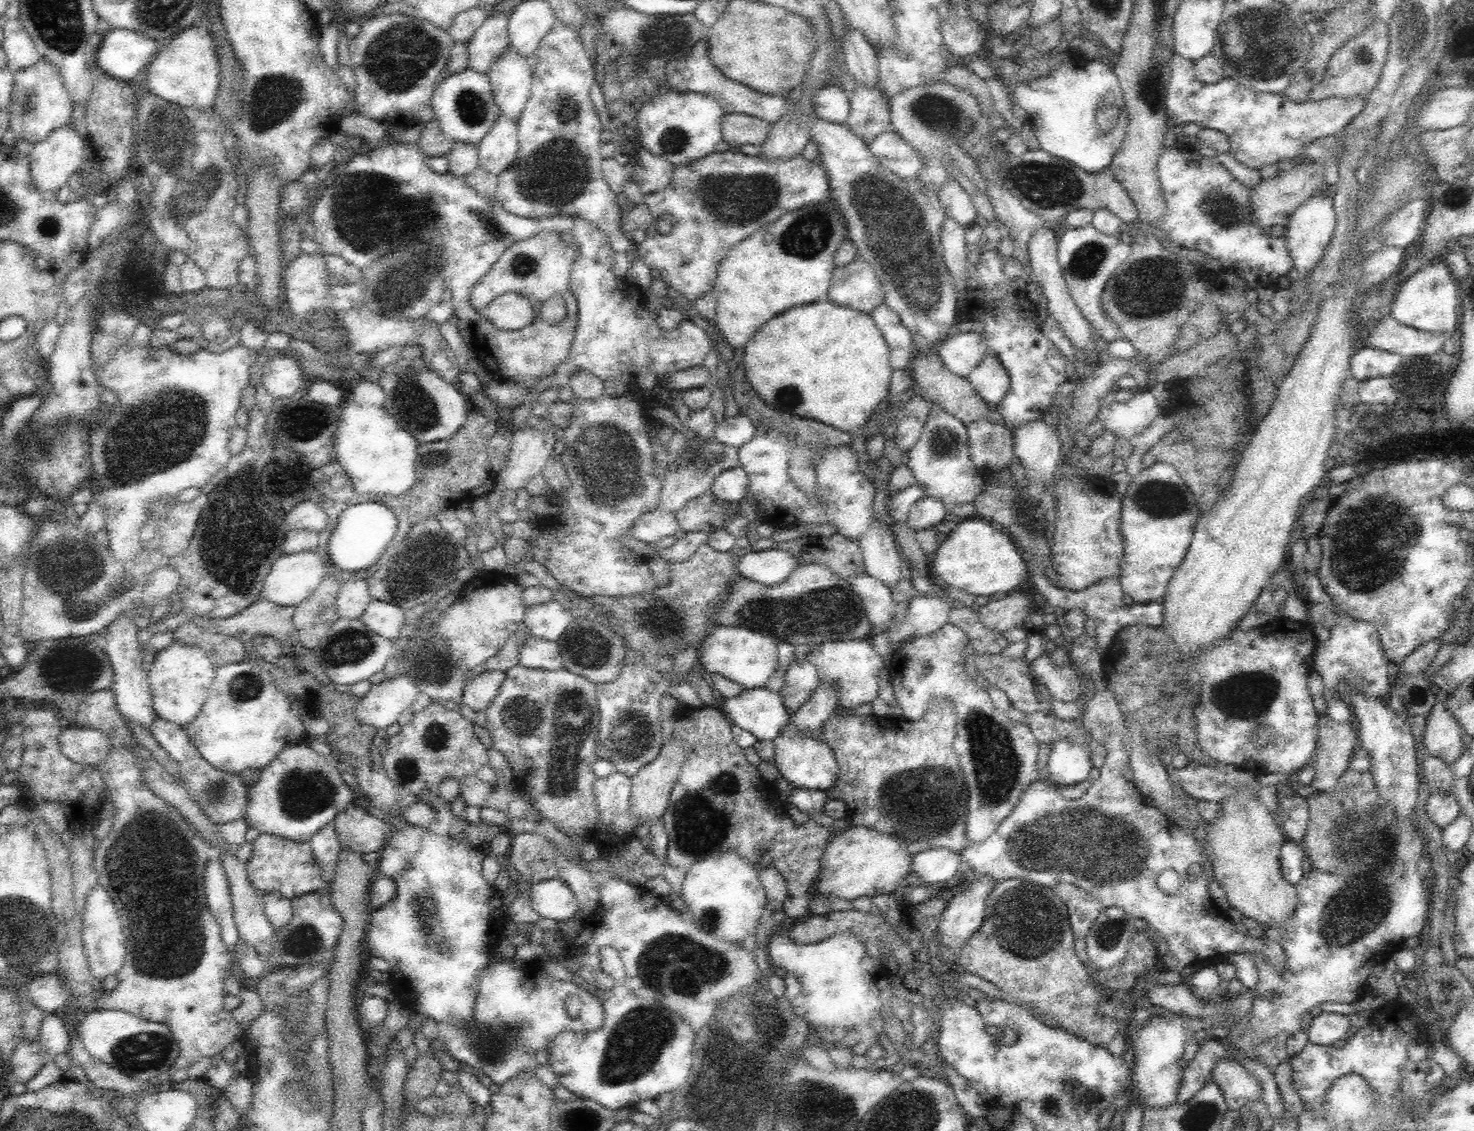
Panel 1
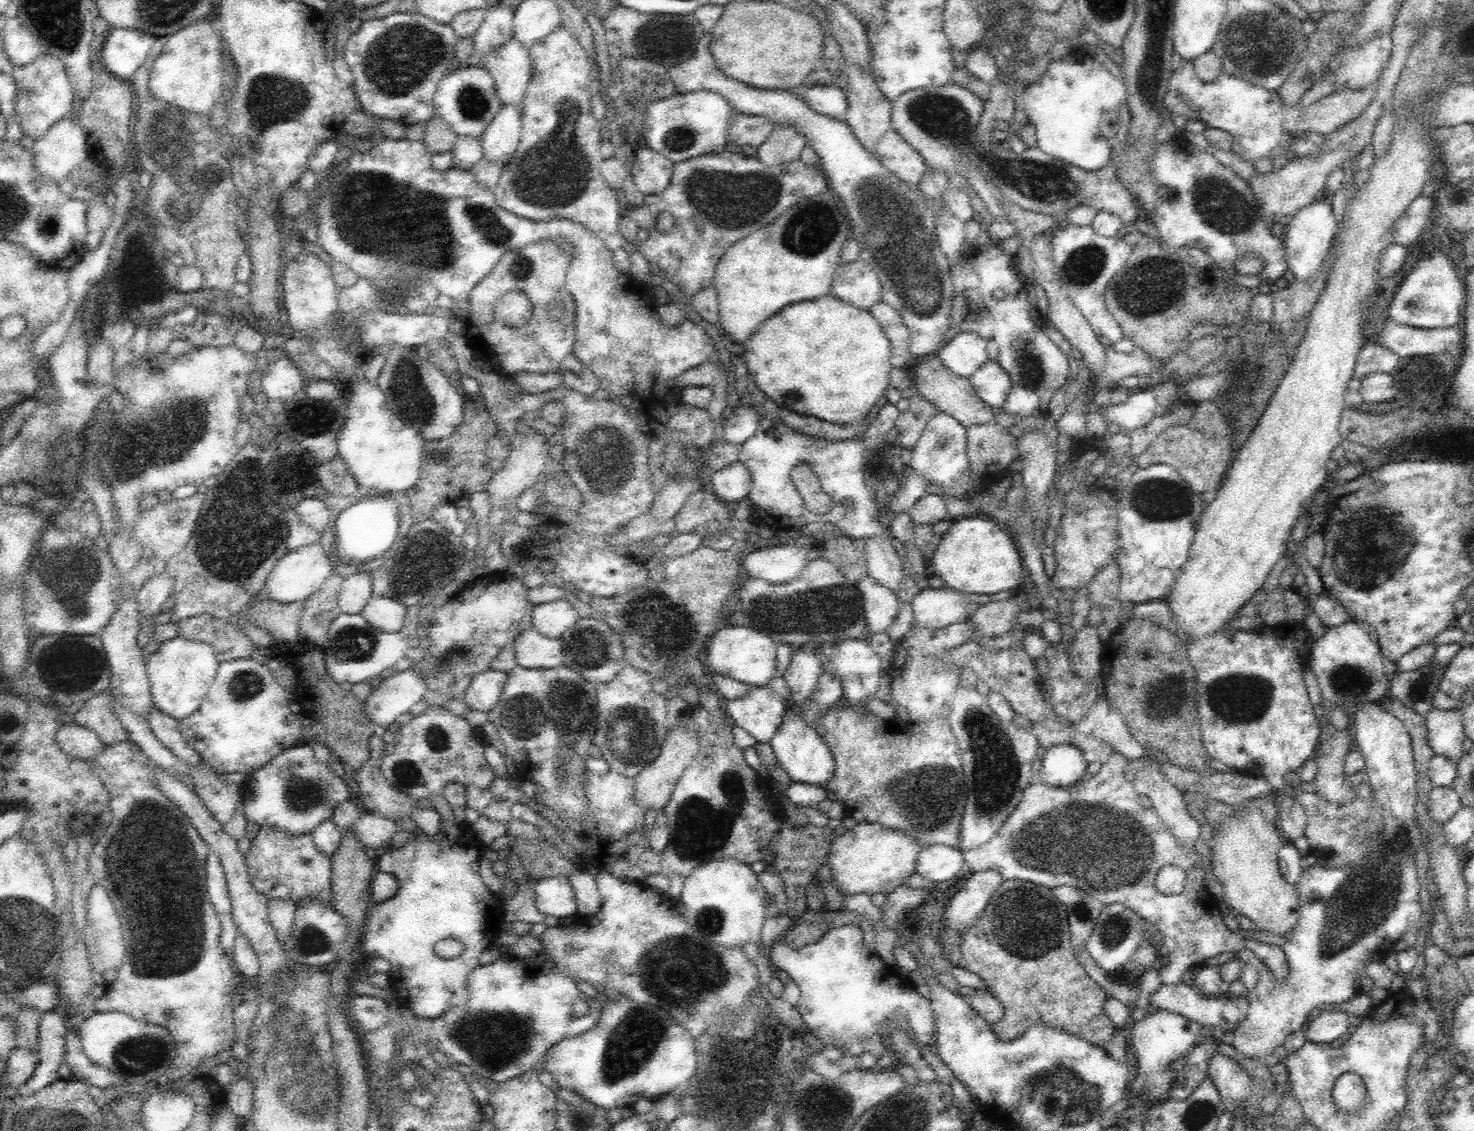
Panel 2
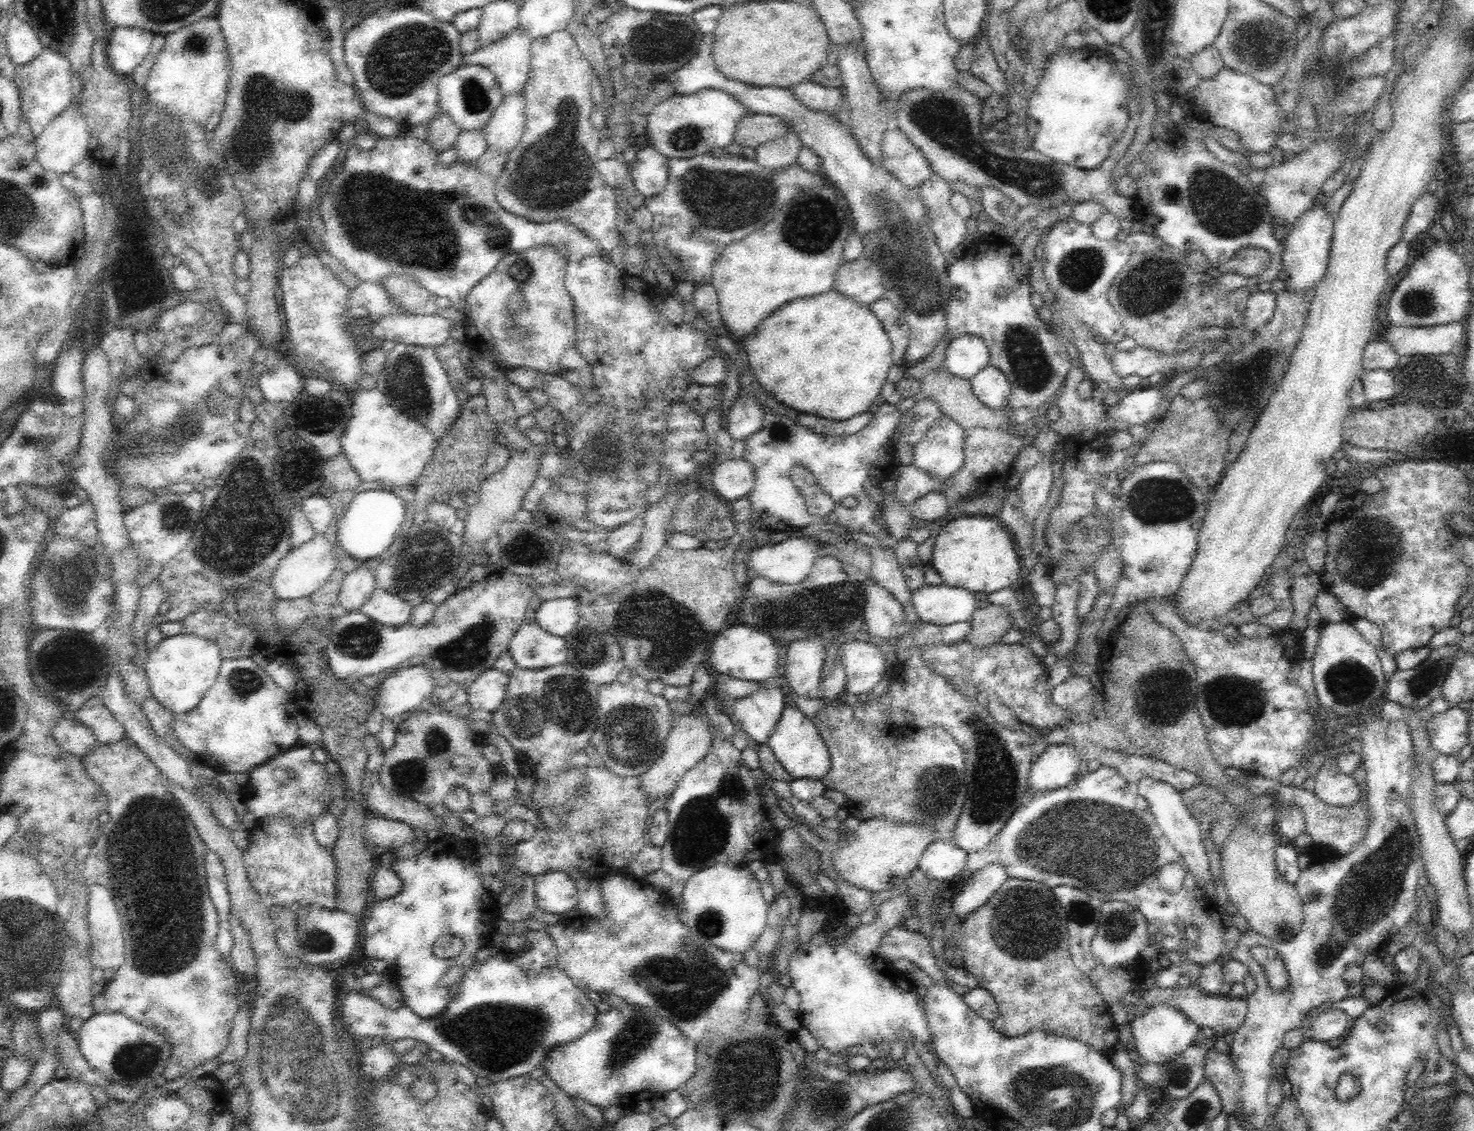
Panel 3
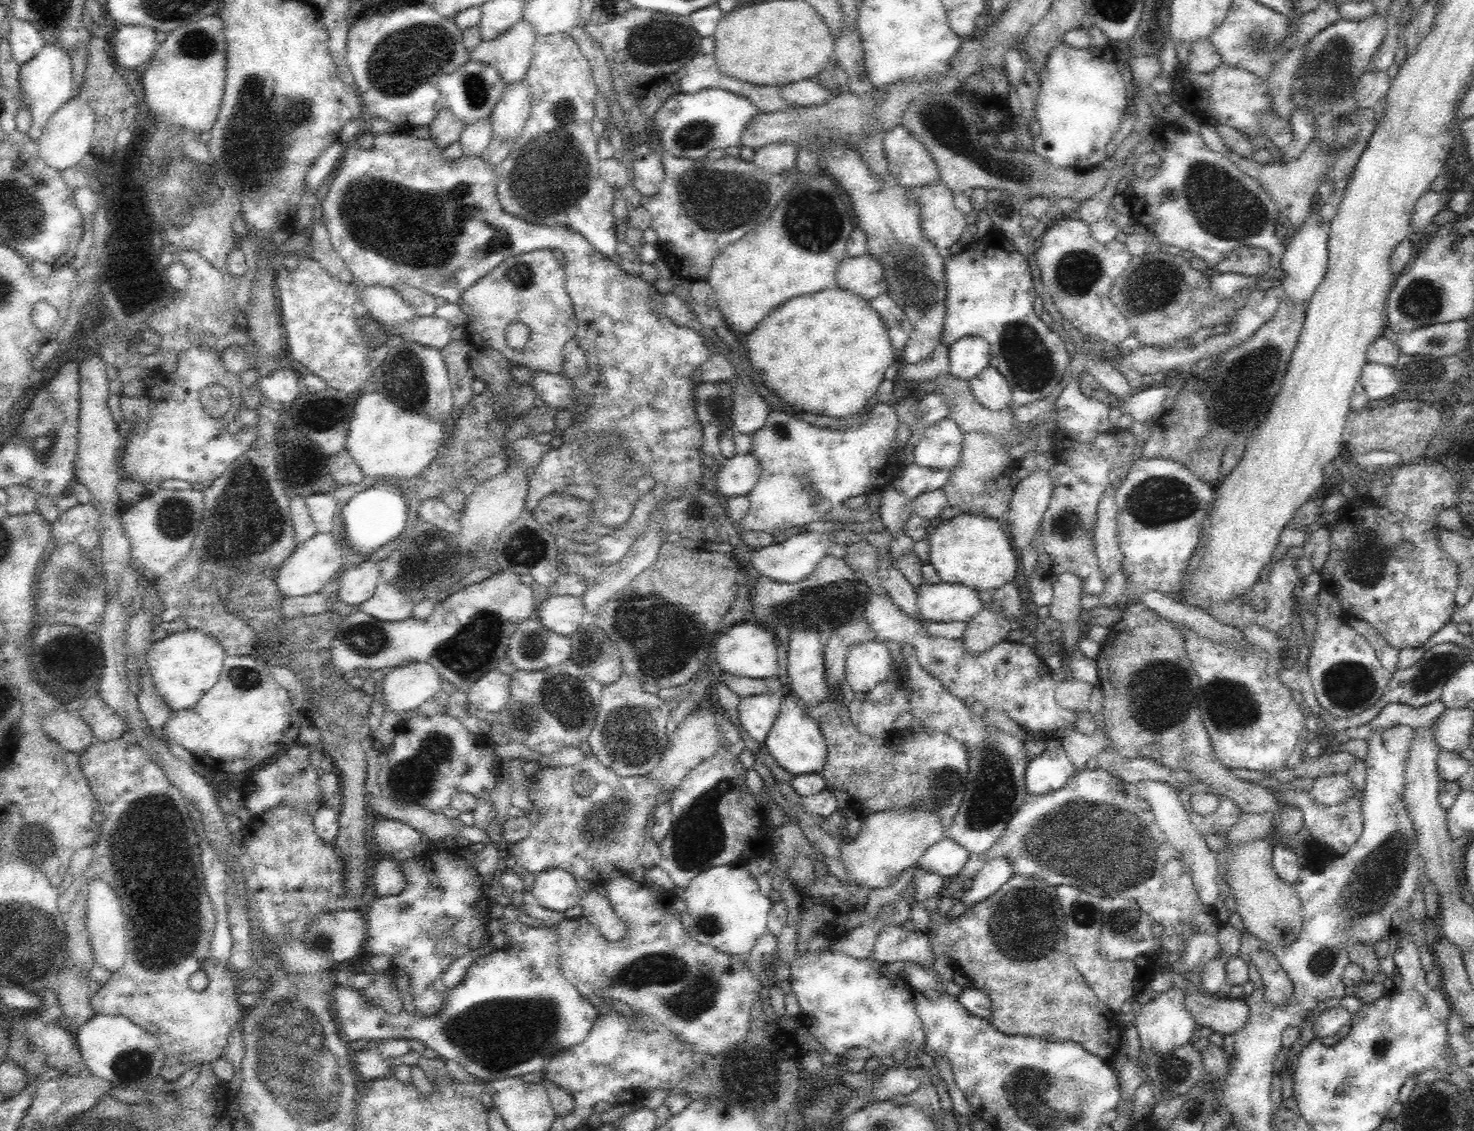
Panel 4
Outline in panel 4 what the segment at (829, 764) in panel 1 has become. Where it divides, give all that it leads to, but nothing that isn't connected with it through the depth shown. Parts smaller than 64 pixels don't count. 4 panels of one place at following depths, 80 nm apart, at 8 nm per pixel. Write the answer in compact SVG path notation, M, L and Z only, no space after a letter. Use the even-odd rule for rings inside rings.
M789 692L784 696L781 707L765 740L765 745L774 760L794 775L821 772L828 756L827 744L816 719L806 714L806 709Z

